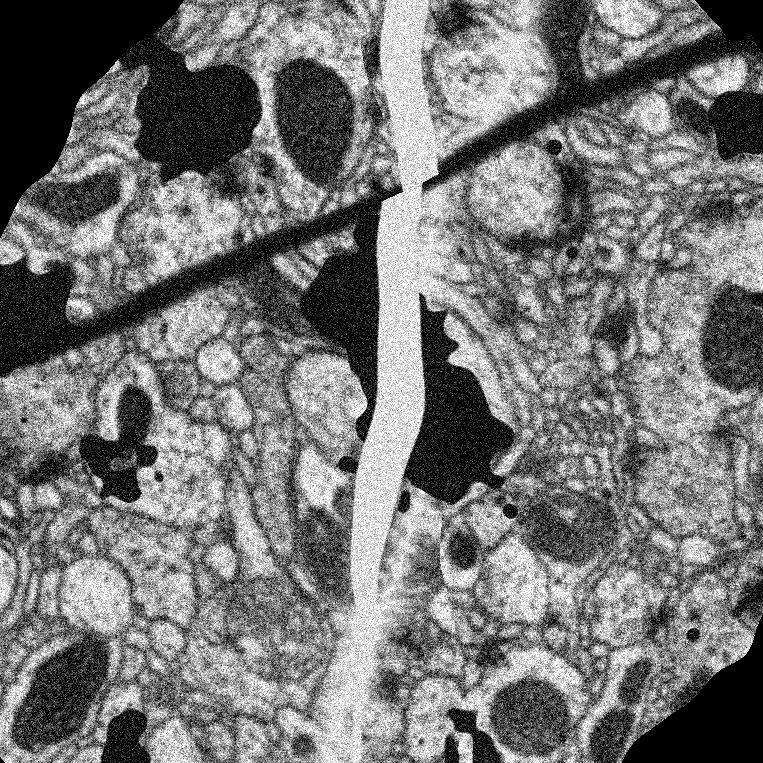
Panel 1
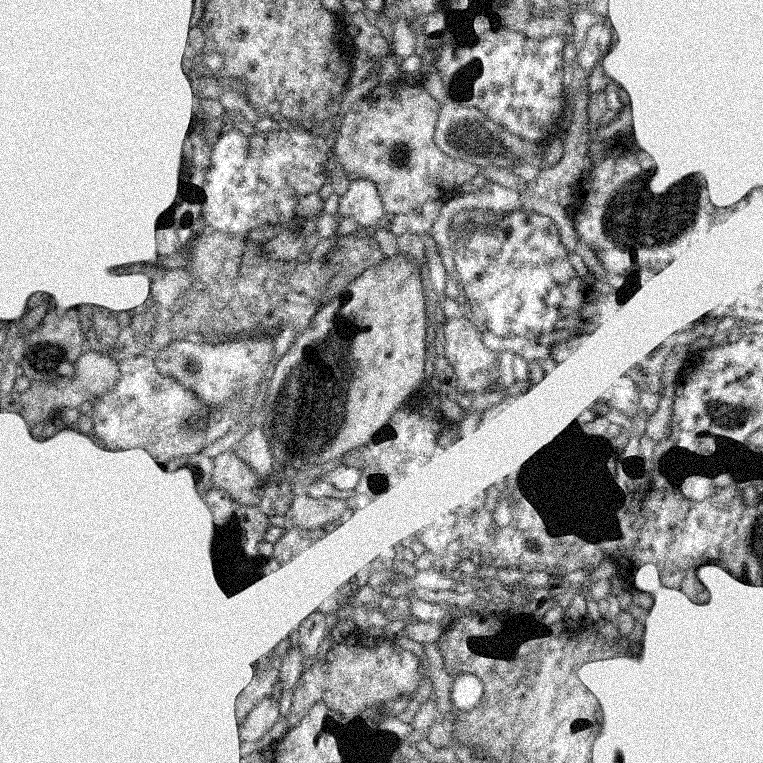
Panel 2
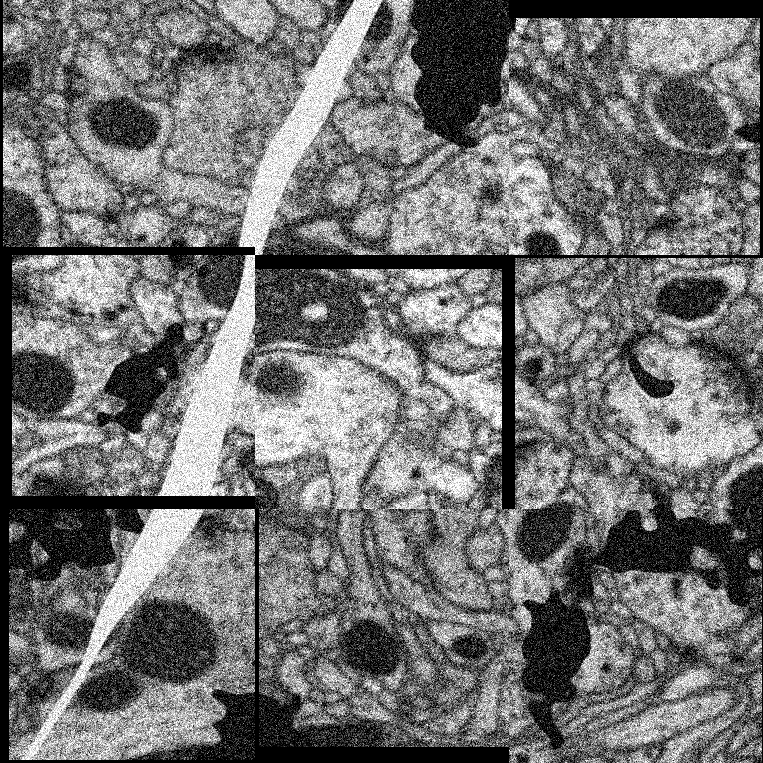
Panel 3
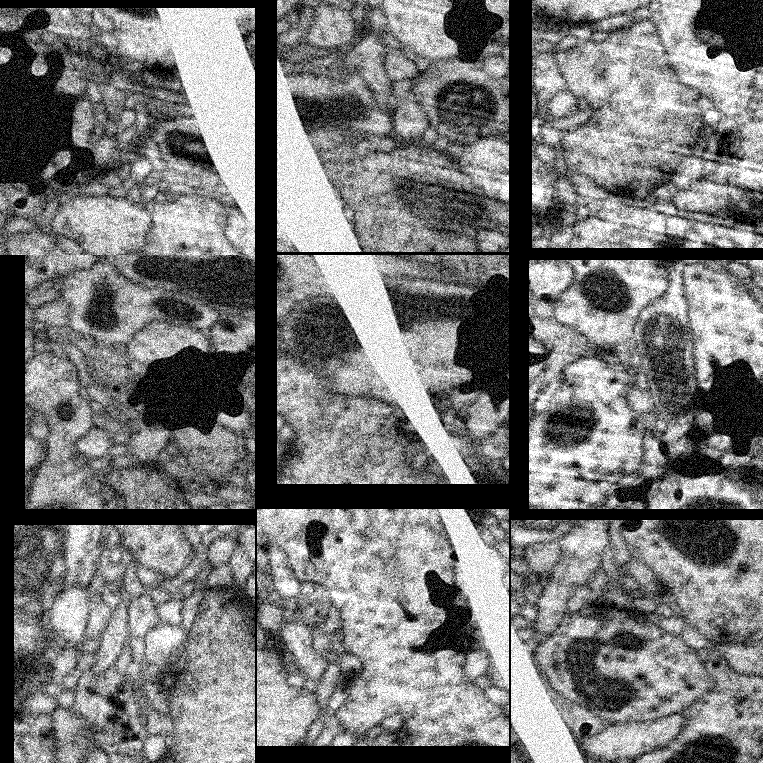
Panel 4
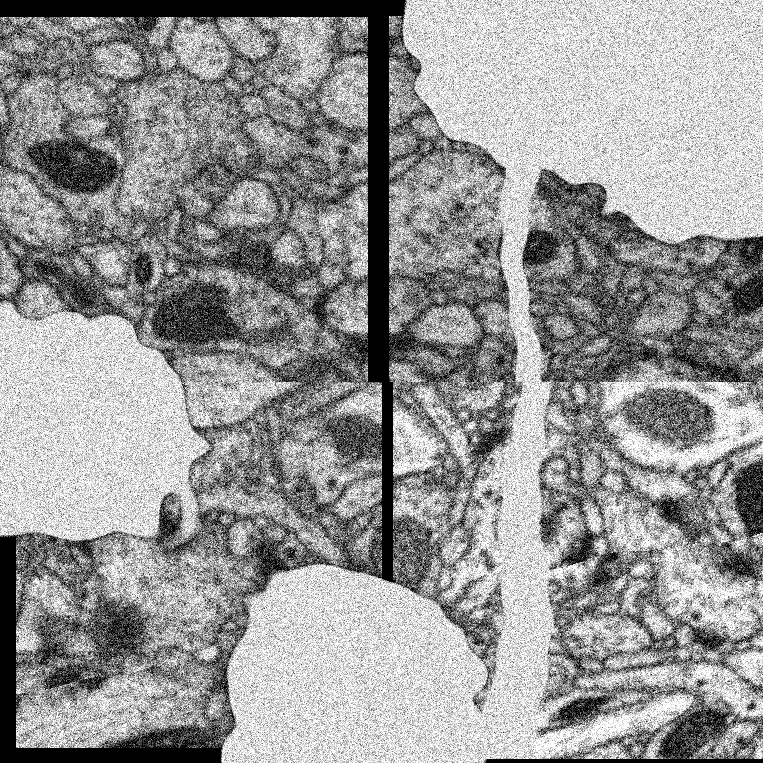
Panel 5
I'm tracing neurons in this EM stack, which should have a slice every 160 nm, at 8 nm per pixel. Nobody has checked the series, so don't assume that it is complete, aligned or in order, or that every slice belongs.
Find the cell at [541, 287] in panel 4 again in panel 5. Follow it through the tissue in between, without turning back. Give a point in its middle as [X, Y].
[453, 325]

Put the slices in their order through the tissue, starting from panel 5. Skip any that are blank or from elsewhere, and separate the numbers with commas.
5, 3, 1, 2, 4

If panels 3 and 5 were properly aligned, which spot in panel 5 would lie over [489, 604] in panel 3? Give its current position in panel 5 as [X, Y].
[469, 602]

